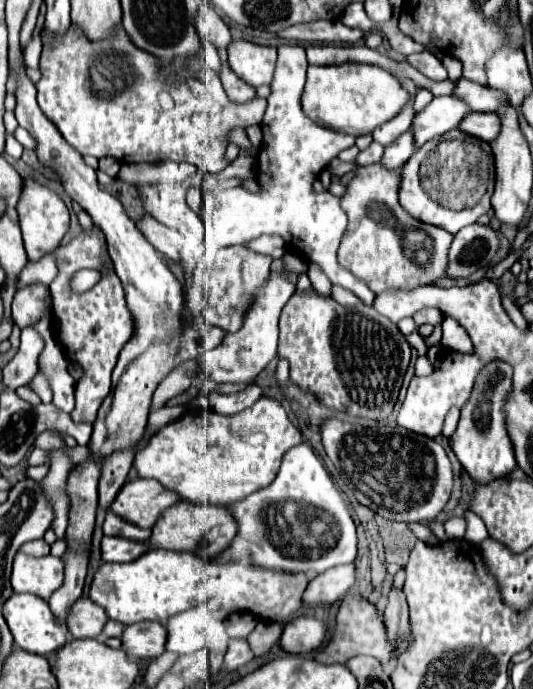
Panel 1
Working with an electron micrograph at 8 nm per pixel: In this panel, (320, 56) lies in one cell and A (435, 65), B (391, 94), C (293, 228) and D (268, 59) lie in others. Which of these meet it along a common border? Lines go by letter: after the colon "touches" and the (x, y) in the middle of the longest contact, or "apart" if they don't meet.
A: touches (423, 73)
B: touches (357, 62)
C: touches (305, 55)
D: apart

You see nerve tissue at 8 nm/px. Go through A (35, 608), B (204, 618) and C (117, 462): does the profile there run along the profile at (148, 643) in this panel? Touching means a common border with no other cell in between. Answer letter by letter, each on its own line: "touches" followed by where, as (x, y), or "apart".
A: apart
B: touches (166, 636)
C: apart

